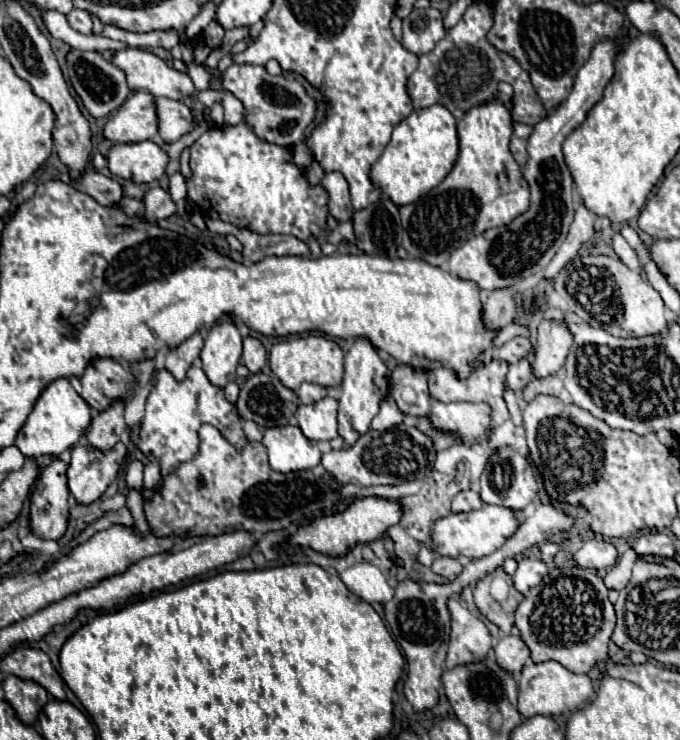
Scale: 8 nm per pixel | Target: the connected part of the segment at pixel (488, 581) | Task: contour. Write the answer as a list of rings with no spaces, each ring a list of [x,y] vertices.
[[[498,567],[494,573],[486,575],[478,585],[474,587],[474,603],[480,609],[480,613],[498,625],[502,633],[510,633],[514,627],[514,613],[516,607],[522,601],[522,593],[518,593],[512,585],[510,575],[504,573],[502,567]]]

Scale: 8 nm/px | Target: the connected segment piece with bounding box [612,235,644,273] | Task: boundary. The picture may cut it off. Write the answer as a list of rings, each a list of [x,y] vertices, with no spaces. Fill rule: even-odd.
[[[614,235],[612,241],[614,241],[614,251],[616,251],[616,255],[618,255],[630,269],[634,269],[634,271],[638,271],[638,273],[644,273],[640,261],[638,261],[638,257],[636,257],[636,251],[626,243],[626,239],[622,239],[622,235]]]

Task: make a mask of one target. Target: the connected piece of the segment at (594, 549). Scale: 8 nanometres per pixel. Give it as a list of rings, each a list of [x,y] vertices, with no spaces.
[[[592,539],[582,545],[582,549],[574,555],[574,559],[584,569],[606,571],[618,563],[620,555],[612,543],[608,543],[604,539]]]

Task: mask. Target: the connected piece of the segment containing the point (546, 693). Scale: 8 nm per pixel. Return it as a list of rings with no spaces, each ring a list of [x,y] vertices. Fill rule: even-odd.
[[[546,661],[546,663],[538,663],[538,665],[532,663],[522,669],[518,711],[524,717],[564,715],[574,709],[580,709],[592,695],[594,695],[594,689],[592,689],[592,681],[588,679],[588,675],[576,675],[556,661]]]

